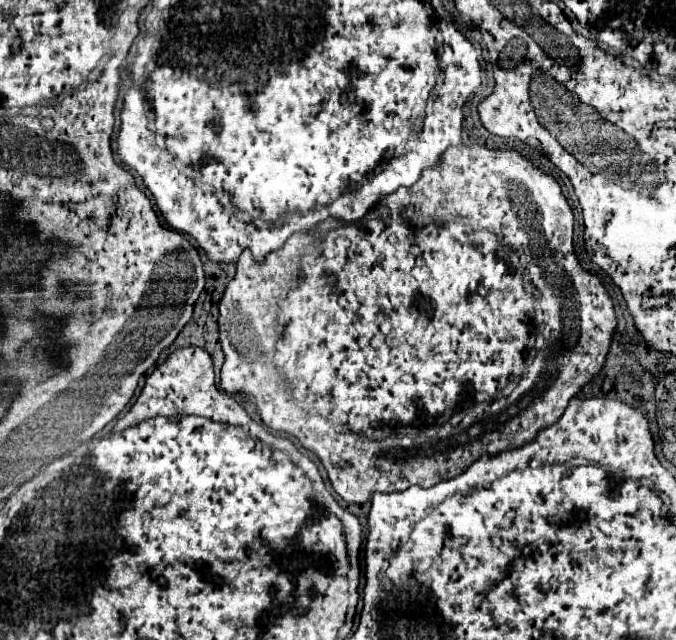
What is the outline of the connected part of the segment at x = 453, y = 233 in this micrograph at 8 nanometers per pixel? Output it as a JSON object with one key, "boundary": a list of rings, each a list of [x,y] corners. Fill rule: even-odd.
{"boundary":[[[460,144],[448,148],[438,168],[422,172],[422,178],[412,186],[402,188],[402,210],[378,218],[374,210],[358,222],[338,222],[326,218],[314,226],[314,238],[294,254],[302,262],[302,278],[290,290],[290,270],[286,270],[284,246],[270,252],[264,262],[254,262],[252,252],[244,250],[236,262],[236,274],[226,284],[224,296],[218,300],[218,328],[224,350],[222,388],[230,394],[242,392],[252,398],[262,422],[282,434],[298,438],[298,442],[314,452],[328,472],[328,480],[336,494],[346,502],[364,504],[374,492],[398,492],[412,484],[430,488],[442,480],[450,480],[472,466],[482,454],[498,454],[512,450],[536,436],[538,430],[558,420],[570,398],[602,370],[612,336],[616,332],[616,312],[612,298],[596,274],[586,272],[574,254],[572,210],[558,182],[534,168],[516,150],[490,150],[480,144]],[[414,422],[418,422],[418,462],[414,462]]]}

